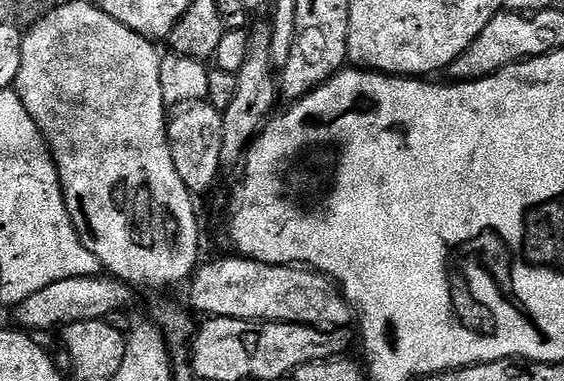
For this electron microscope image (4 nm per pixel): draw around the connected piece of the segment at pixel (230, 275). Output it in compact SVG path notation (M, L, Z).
M232 254L229 260L212 260L201 263L197 267L188 288L188 300L197 308L200 312L205 312L205 317L211 318L213 316L221 316L222 318L242 318L243 320L269 320L270 322L286 322L287 324L308 324L311 328L323 328L325 330L344 330L349 327L348 323L353 323L354 309L347 300L344 299L343 292L337 288L335 282L328 276L324 276L322 273L316 271L315 268L307 266L297 266L295 264L263 264L257 260L251 258L245 258L239 254Z

